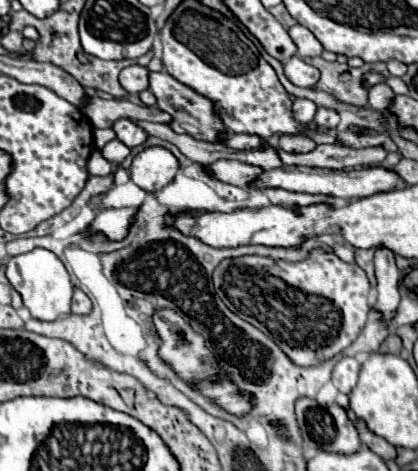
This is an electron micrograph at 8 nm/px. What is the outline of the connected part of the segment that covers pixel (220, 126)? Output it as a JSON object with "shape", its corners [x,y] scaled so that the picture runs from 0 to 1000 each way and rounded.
{"shape":[[[388,151],[383,155],[359,155],[359,193],[368,197],[368,206],[378,214],[373,227],[383,236],[397,236],[411,248],[402,270],[416,282],[445,282],[445,287],[455,287],[464,295],[483,295],[483,299],[498,299],[498,304],[526,304],[522,291],[545,278],[536,270],[536,257],[522,248],[522,240],[512,231],[512,219],[498,206],[469,197],[464,189],[435,180],[411,159],[388,155]]]}

